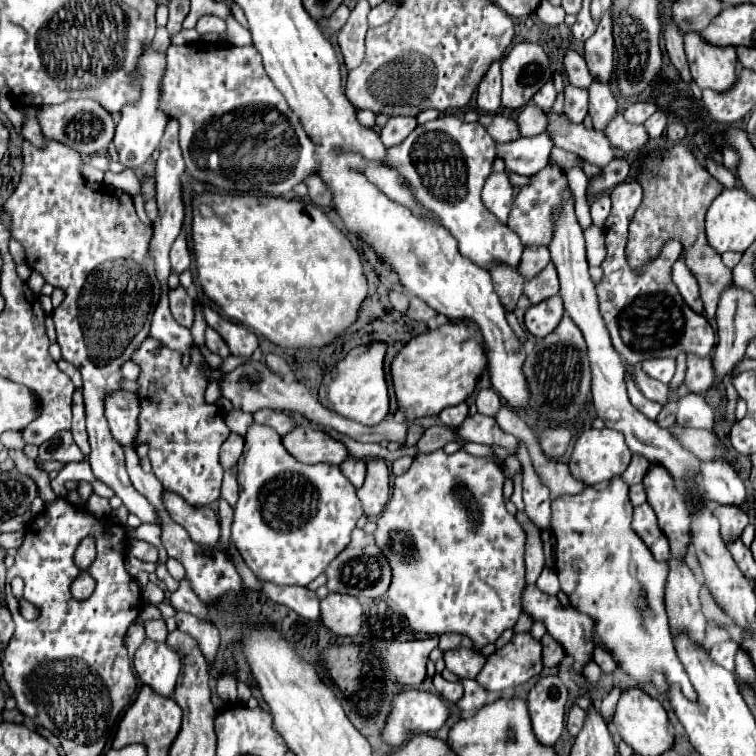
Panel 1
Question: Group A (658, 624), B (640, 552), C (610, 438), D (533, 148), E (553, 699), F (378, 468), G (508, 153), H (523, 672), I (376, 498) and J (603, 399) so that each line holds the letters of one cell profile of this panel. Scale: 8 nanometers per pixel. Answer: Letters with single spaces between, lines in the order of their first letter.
A B
C
D G
E
F I
H
J

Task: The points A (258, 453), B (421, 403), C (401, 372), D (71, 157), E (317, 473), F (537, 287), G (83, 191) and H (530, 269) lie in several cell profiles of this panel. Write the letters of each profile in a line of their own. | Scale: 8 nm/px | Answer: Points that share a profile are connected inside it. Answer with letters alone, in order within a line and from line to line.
A E
B C
D G
F
H

